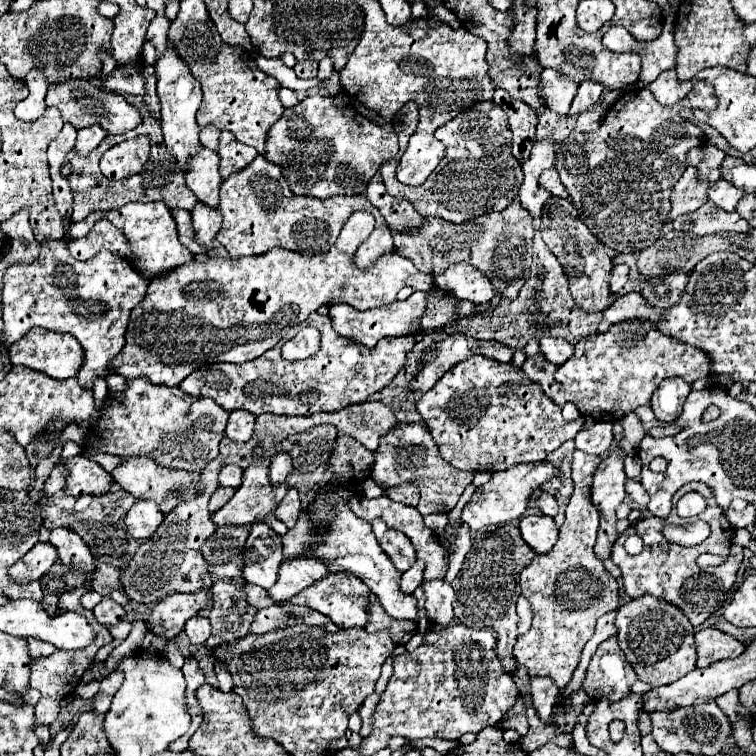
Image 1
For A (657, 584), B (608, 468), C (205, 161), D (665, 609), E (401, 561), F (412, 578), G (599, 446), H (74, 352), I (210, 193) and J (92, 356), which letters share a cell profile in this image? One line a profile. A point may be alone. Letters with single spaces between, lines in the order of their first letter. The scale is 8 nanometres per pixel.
A
B
C I
D
E
F
G
H
J

